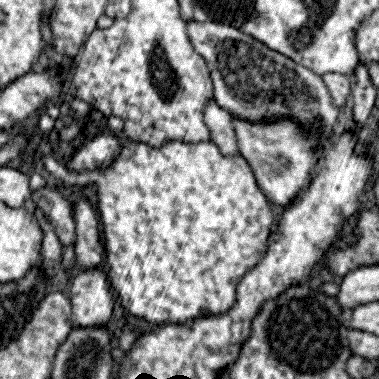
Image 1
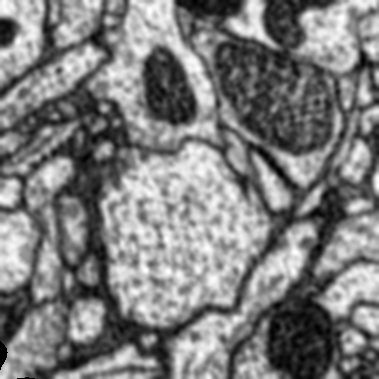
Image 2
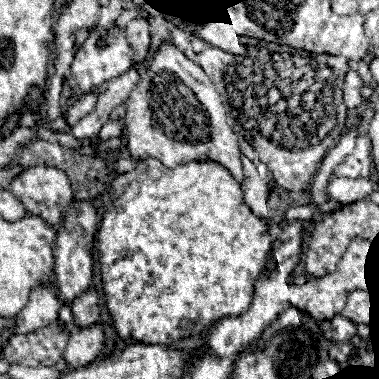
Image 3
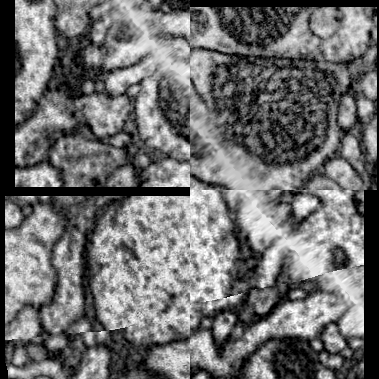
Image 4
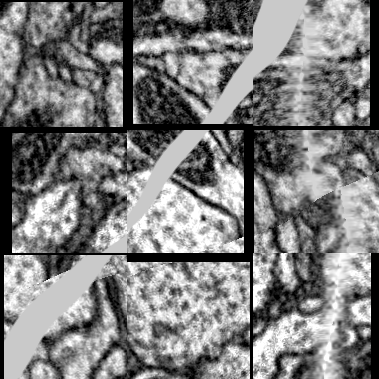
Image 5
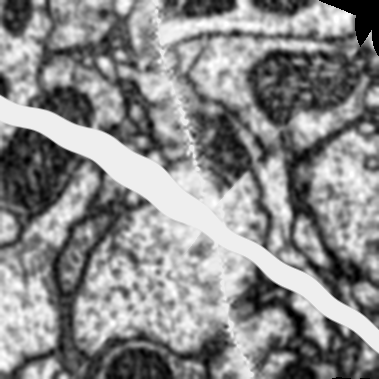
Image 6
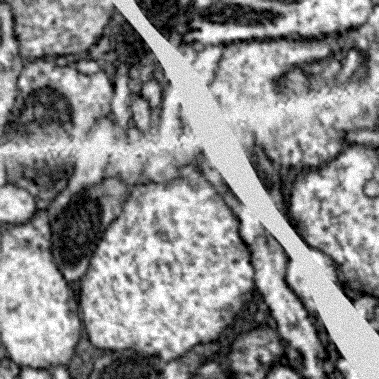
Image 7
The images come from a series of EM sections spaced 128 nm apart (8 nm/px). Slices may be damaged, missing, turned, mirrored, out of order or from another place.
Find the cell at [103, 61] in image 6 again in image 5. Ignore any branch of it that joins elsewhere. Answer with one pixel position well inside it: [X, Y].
[83, 79]

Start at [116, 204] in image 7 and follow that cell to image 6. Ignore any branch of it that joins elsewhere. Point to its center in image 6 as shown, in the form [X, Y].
[70, 267]

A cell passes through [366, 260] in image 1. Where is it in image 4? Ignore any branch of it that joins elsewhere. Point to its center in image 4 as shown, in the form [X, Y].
[336, 227]

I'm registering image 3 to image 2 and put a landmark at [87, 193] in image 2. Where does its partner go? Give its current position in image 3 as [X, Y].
[90, 203]

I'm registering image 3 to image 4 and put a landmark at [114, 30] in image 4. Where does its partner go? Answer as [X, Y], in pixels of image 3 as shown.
[107, 38]

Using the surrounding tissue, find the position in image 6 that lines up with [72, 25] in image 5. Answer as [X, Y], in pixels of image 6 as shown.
[100, 24]

